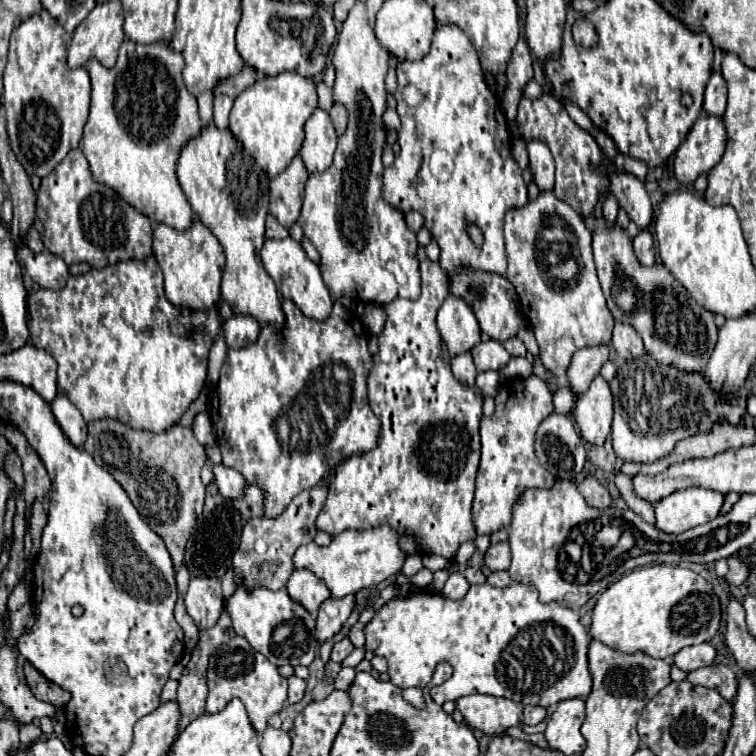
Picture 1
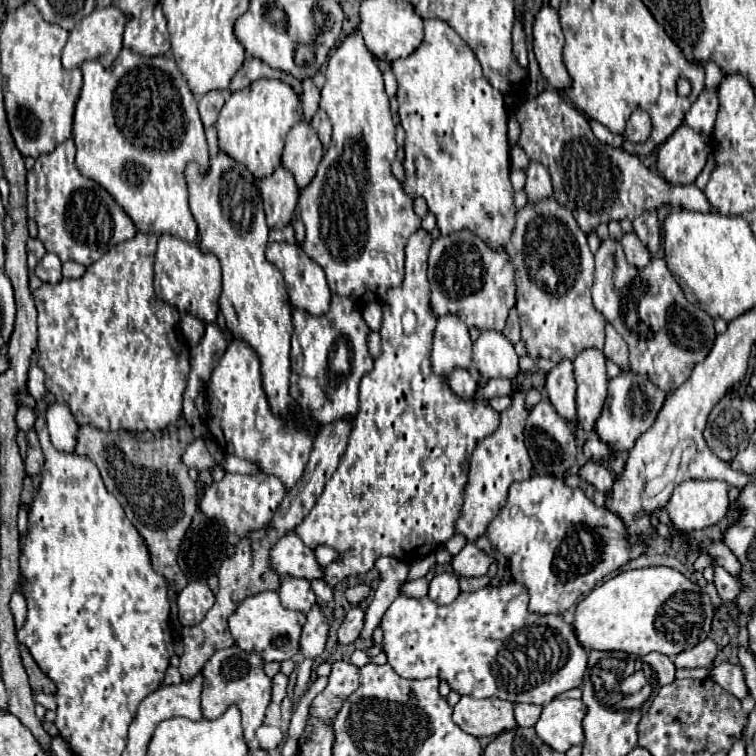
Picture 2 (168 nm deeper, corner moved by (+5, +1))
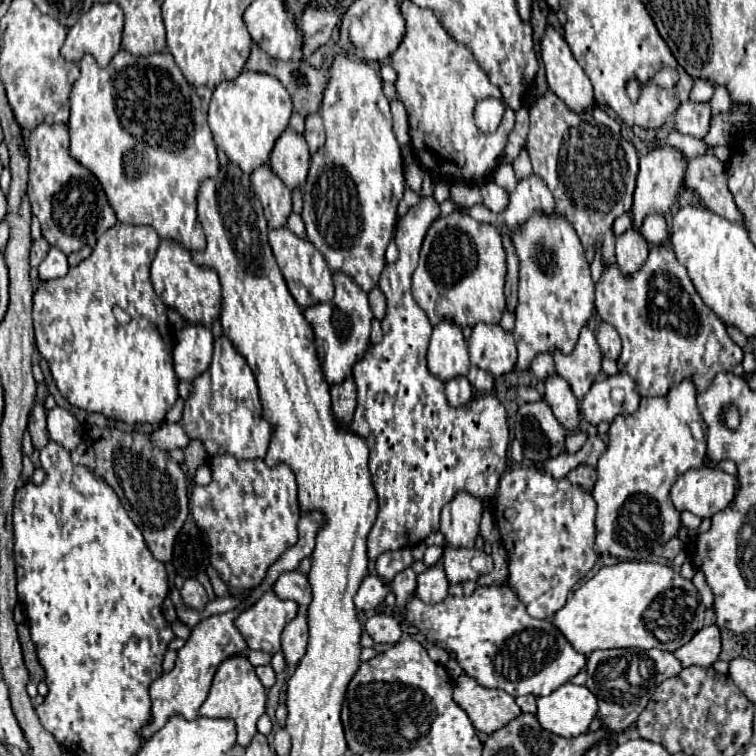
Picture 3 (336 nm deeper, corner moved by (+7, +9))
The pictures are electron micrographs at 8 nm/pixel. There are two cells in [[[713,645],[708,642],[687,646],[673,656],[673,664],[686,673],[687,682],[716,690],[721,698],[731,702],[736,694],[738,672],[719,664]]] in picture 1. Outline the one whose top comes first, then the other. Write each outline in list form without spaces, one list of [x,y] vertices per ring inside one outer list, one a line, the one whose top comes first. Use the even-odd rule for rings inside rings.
[[[708,642],[687,646],[673,656],[673,664],[685,673],[693,672],[698,668],[713,665],[718,655],[713,645]]]
[[[717,661],[713,665],[686,673],[685,680],[694,685],[716,690],[721,698],[731,702],[736,694],[738,672],[736,670],[732,672],[728,666],[719,664],[719,662]]]

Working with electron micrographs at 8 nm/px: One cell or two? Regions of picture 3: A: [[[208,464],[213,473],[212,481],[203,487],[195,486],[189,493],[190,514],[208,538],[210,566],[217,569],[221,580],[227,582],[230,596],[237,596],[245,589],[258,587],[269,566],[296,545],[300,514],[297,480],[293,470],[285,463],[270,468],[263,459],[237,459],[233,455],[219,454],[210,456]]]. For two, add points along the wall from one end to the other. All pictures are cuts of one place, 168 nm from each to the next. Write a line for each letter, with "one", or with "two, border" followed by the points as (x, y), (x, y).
A: one

